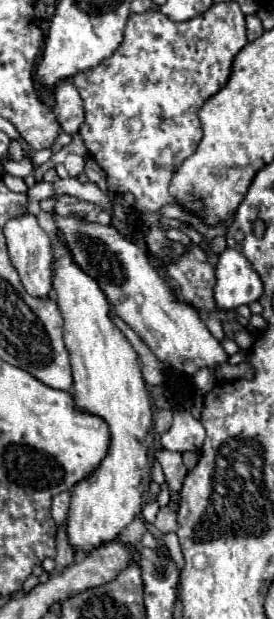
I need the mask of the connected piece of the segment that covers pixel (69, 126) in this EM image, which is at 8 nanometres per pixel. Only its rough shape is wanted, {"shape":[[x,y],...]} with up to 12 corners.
{"shape":[[70,79],[56,85],[54,113],[64,133],[76,135],[84,107]]}

